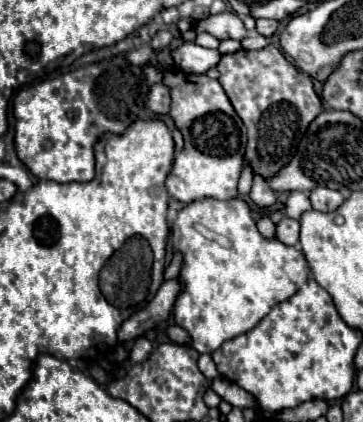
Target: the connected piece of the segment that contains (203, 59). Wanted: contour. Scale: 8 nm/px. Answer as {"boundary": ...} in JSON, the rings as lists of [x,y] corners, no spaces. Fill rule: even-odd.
{"boundary":[[[184,43],[182,47],[172,51],[174,67],[184,73],[206,73],[216,67],[220,61],[220,53],[216,49],[206,49],[196,43]]]}

